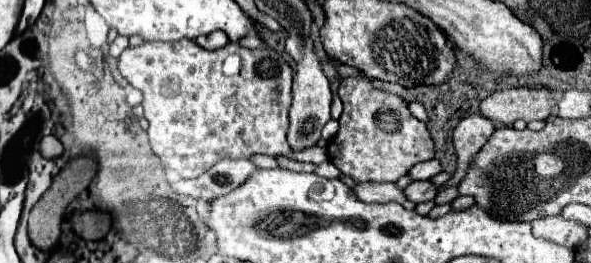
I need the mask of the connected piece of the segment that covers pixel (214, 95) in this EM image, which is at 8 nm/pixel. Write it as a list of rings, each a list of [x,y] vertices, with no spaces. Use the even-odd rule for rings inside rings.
[[[193,40],[179,42],[143,42],[137,48],[127,48],[119,60],[119,72],[137,90],[143,92],[145,118],[149,122],[149,142],[165,168],[175,170],[183,178],[197,178],[207,172],[219,158],[249,158],[251,154],[283,154],[287,158],[321,164],[327,160],[327,150],[315,146],[307,152],[293,152],[287,144],[289,108],[293,68],[271,48],[243,48],[227,44],[217,50],[205,50]]]

